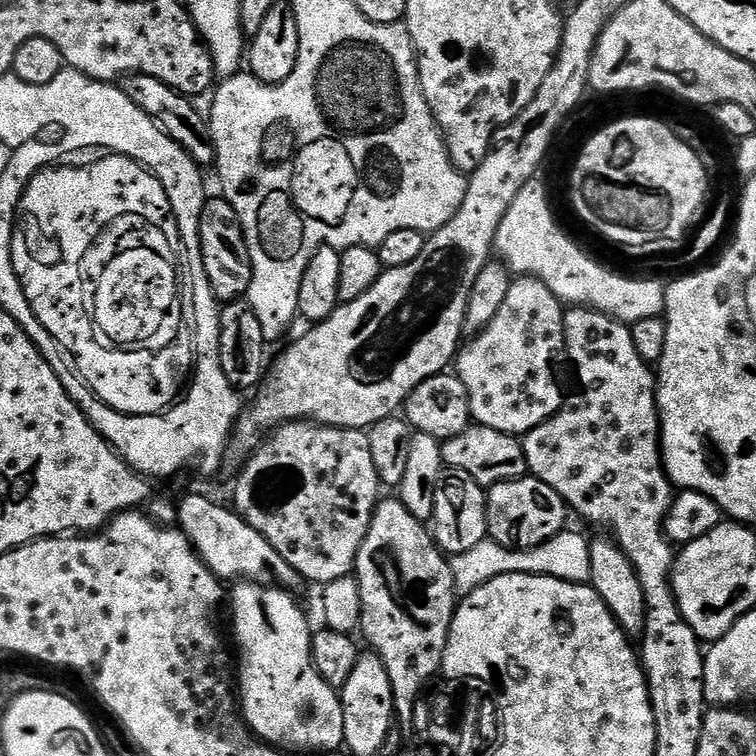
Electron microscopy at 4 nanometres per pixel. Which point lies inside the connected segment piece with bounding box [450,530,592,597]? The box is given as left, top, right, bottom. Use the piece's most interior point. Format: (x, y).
(567, 557)

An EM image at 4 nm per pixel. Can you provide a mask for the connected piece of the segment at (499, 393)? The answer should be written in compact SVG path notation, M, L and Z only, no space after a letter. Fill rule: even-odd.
M533 276L513 279L498 314L456 353L454 375L466 388L475 423L523 438L563 406L566 391L560 375L564 368L566 372L565 311L546 282Z

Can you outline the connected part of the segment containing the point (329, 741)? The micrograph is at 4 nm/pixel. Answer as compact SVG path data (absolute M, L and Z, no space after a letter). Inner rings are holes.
M240 582L231 589L230 604L232 600L232 632L236 635L236 648L240 651L240 684L238 680L238 708L242 713L242 719L249 729L263 743L275 746L277 749L283 748L309 748L312 752L332 752L344 743L344 727L342 726L342 706L337 689L331 688L329 684L318 674L318 670L312 661L312 633L313 625L308 625L308 620L304 617L304 612L300 609L300 604L295 600L291 591L279 586L269 586L264 582Z

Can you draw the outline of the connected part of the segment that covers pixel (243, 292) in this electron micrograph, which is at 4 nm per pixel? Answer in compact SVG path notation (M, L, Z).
M223 198L205 199L204 209L200 215L199 234L200 257L204 263L209 293L220 302L247 297L248 287L252 281L252 259L234 206Z

